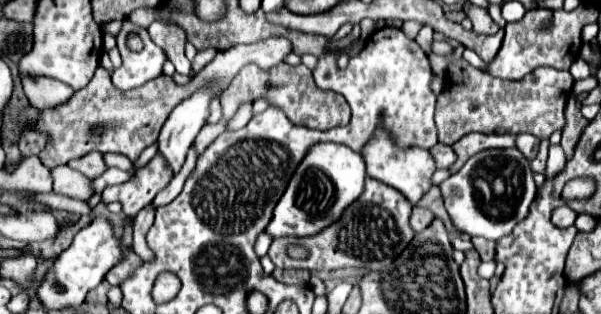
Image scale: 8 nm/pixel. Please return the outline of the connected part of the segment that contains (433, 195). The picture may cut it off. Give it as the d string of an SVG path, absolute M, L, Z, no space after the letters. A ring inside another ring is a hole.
M432 187L420 201L418 201L420 207L426 207L426 209L432 209L432 213L436 213L438 219L442 219L446 223L446 229L452 233L452 235L458 235L458 231L454 229L446 209L444 209L444 203L442 203L442 197L440 197L440 189L438 187Z

